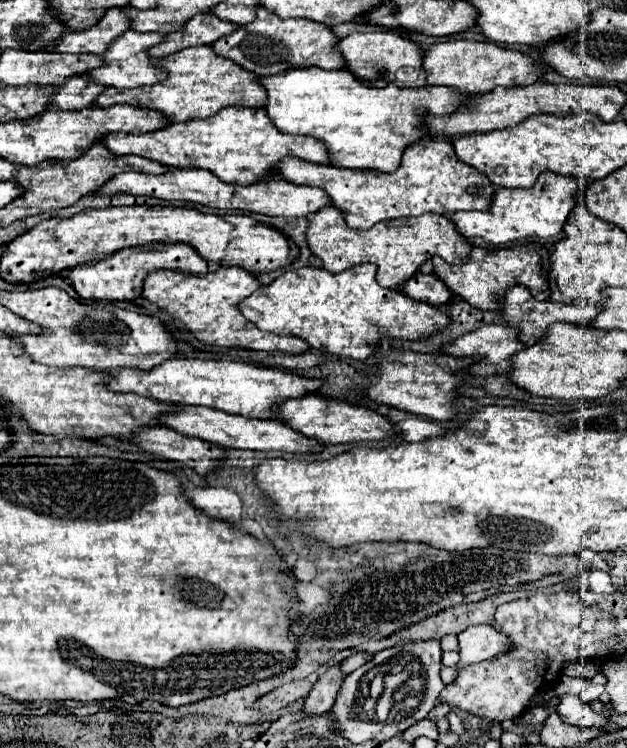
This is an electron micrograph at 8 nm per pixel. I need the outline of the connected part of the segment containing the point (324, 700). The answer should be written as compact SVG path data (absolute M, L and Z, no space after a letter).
M329 666L325 670L325 674L313 686L309 696L305 698L303 714L305 716L327 714L331 710L333 702L335 702L335 696L337 696L337 692L341 688L341 682L343 682L343 676L339 672L339 666Z

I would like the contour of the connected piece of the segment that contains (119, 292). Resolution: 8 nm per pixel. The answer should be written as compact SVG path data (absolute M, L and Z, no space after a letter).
M149 244L149 246L137 246L137 248L123 248L103 258L97 264L85 264L85 266L73 268L69 270L69 278L71 278L75 292L83 300L107 300L107 302L129 300L133 302L135 298L141 296L143 280L147 278L147 274L153 270L161 270L161 268L181 270L187 274L205 274L207 262L189 244Z

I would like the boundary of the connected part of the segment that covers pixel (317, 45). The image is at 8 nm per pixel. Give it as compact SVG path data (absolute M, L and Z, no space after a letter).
M263 6L257 8L257 18L245 26L239 26L231 36L225 36L213 44L213 50L219 56L225 56L239 64L245 70L251 70L259 76L283 74L293 68L317 66L323 70L343 68L343 56L335 52L335 40L339 40L333 30L325 24L303 20L303 18L277 18L273 12L267 12Z

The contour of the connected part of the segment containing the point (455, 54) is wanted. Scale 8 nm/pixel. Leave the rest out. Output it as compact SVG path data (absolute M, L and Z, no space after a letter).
M447 40L435 46L429 46L423 62L427 70L427 82L439 86L457 88L461 94L483 94L491 92L497 86L527 86L535 84L543 70L535 66L535 62L519 52L501 48L495 42L473 42L473 40Z

